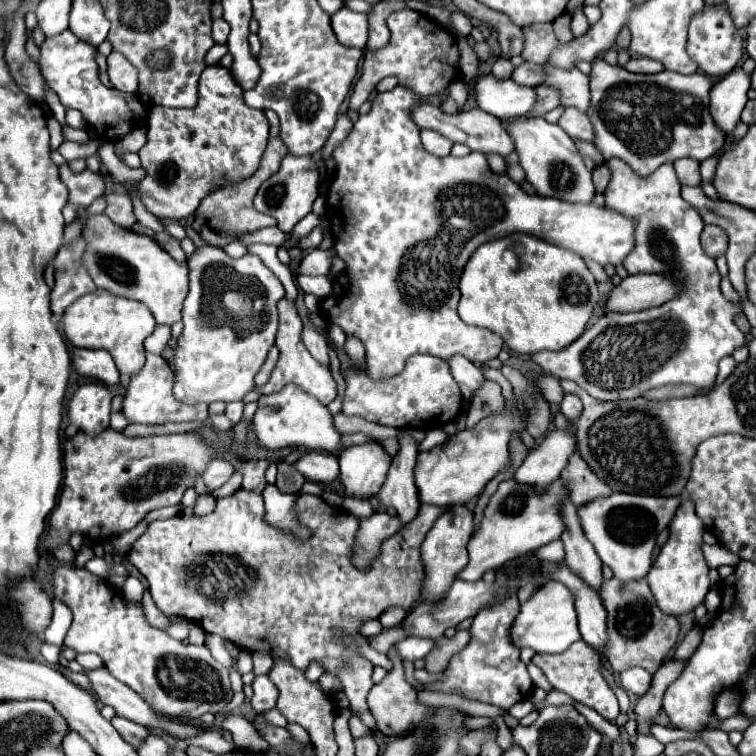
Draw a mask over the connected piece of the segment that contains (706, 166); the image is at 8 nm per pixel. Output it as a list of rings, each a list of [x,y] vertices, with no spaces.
[[[711,156],[701,162],[701,176],[705,182],[711,182],[711,178],[715,176],[715,168],[717,168],[717,156]]]

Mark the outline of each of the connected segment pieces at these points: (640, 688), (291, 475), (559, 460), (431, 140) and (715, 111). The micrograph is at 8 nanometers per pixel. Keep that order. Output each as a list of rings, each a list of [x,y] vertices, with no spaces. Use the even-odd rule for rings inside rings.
[[[631,668],[621,674],[621,686],[627,692],[633,692],[635,696],[643,696],[651,686],[651,678],[653,676],[649,672],[645,672],[641,668]]]
[[[279,462],[277,466],[279,466],[279,474],[277,474],[277,482],[275,482],[275,484],[279,486],[279,490],[283,490],[283,492],[287,492],[287,494],[299,492],[301,486],[305,484],[303,474],[299,474],[295,466],[285,464],[285,462]]]
[[[551,430],[545,440],[527,454],[523,464],[513,472],[515,482],[547,488],[559,478],[569,456],[575,452],[575,438],[565,430]]]
[[[421,130],[421,140],[423,140],[425,150],[435,154],[435,156],[447,156],[451,152],[451,146],[453,146],[451,140],[443,138],[435,130]]]
[[[737,66],[711,90],[711,116],[727,134],[731,134],[731,130],[739,122],[739,116],[749,100],[747,98],[749,88],[751,76],[743,72],[741,66]]]

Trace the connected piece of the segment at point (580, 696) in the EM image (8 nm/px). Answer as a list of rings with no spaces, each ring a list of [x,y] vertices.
[[[579,640],[569,650],[565,650],[563,654],[535,654],[533,662],[543,670],[543,674],[547,676],[547,680],[551,682],[551,686],[555,690],[569,694],[573,700],[587,704],[593,710],[597,710],[605,720],[615,722],[615,718],[619,716],[617,696],[601,672],[601,668],[603,668],[601,656],[591,646],[587,646],[587,642]]]

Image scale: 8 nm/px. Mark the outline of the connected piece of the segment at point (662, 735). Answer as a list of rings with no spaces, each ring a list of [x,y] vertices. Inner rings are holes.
[[[651,724],[651,736],[655,736],[659,742],[669,744],[679,738],[699,738],[699,732],[683,732],[679,728],[667,728],[661,724]]]

